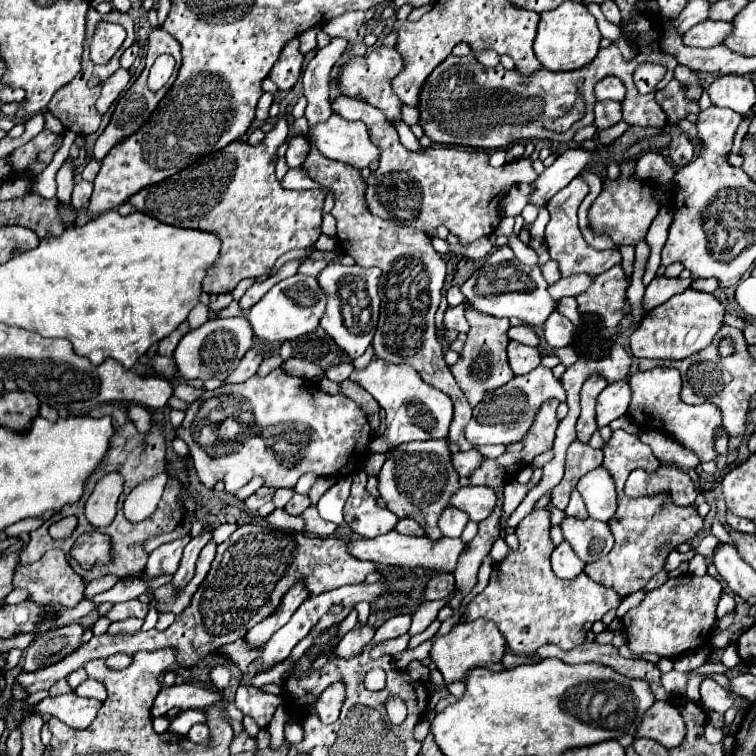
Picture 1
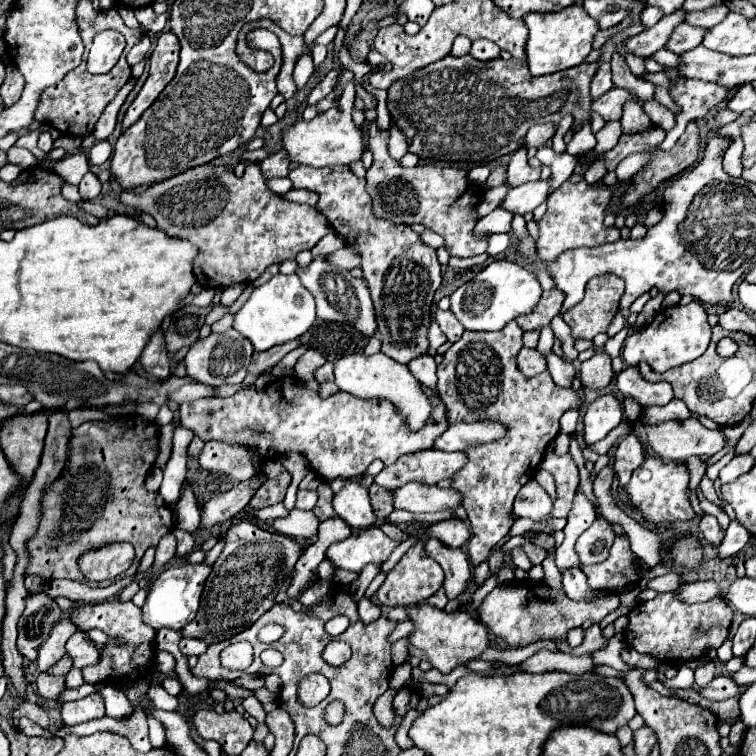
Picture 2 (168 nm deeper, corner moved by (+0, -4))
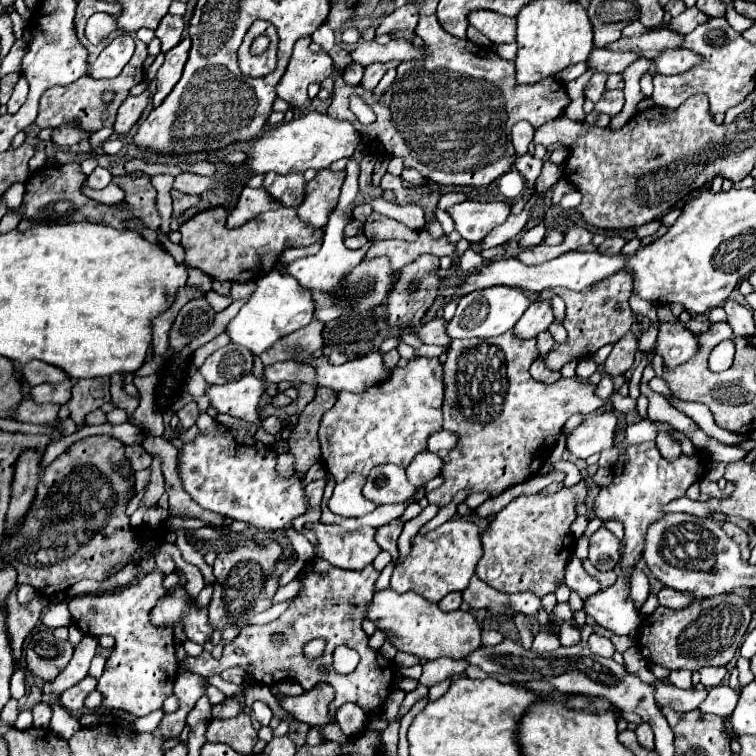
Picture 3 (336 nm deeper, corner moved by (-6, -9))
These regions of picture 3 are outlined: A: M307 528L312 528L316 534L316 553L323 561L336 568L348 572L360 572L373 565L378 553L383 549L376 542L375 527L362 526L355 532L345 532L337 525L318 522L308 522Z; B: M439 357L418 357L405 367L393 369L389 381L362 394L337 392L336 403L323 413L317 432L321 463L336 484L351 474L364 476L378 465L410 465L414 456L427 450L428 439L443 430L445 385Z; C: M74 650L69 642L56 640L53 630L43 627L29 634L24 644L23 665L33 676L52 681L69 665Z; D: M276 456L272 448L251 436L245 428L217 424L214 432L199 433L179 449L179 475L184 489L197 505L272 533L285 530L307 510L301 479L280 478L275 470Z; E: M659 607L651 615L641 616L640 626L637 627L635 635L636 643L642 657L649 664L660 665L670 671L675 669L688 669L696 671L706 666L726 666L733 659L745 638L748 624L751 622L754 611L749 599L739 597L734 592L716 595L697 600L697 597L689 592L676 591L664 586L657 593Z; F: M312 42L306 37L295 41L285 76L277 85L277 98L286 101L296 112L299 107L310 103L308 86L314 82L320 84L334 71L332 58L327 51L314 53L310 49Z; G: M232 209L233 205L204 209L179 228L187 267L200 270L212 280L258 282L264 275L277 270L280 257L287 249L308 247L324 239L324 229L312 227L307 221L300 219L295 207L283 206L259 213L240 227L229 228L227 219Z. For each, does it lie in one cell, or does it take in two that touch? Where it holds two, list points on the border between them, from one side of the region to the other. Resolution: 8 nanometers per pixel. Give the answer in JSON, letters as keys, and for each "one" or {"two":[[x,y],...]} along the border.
{"A":"one","B":"one","C":"one","D":"one","E":{"two":[[697,601],[679,609],[660,606]]},"F":"one","G":"one"}

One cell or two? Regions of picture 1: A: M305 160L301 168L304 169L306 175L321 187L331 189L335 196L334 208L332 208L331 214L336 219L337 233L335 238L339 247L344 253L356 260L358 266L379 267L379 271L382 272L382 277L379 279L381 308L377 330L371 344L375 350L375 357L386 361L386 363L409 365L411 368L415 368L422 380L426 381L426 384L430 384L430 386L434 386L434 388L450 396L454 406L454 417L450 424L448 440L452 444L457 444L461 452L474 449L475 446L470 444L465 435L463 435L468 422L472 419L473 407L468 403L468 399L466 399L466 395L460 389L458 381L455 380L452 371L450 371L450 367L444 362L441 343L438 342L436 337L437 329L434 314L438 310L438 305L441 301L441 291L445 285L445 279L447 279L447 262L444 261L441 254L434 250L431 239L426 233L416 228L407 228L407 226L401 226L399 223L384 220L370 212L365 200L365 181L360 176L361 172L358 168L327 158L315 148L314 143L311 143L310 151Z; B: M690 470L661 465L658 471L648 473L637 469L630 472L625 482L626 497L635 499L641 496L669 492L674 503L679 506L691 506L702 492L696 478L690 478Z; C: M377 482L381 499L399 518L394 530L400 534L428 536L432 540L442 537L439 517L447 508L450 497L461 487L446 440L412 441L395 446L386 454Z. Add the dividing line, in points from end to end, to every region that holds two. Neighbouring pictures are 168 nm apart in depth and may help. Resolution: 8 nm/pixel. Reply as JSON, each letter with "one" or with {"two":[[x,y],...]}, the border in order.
{"A":"one","B":"one","C":{"two":[[399,519],[403,517],[412,518],[422,528],[425,535]]}}

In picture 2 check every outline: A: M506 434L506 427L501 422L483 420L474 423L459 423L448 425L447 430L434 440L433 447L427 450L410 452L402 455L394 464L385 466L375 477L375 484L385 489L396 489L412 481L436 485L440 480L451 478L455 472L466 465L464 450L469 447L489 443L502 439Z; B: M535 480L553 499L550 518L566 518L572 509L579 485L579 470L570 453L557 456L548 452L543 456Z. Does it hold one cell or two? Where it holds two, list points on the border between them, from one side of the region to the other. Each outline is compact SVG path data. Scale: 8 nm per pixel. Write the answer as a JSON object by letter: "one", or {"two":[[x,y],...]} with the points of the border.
{"A":{"two":[[432,447],[446,451],[463,451]]},"B":{"two":[[540,467],[545,469],[554,479],[554,499]]}}

